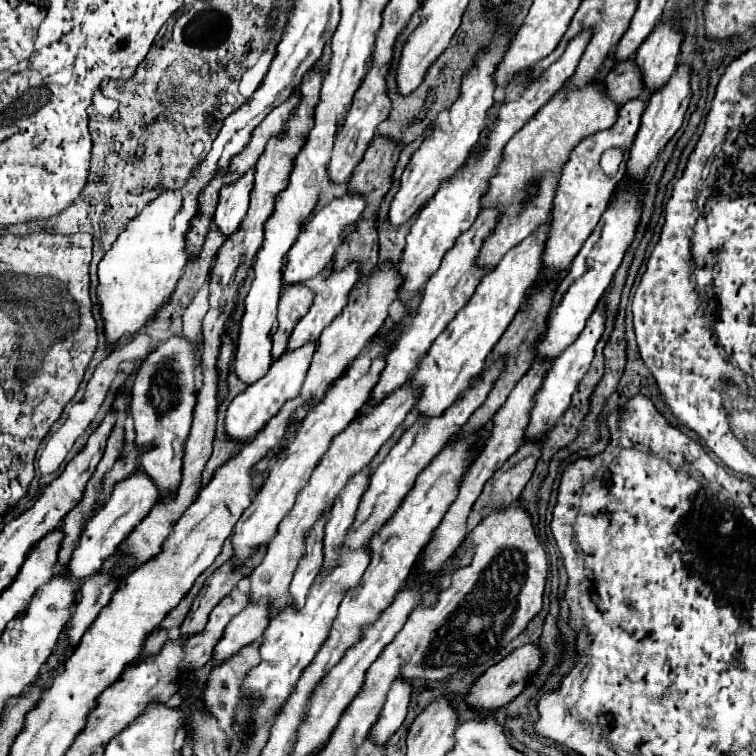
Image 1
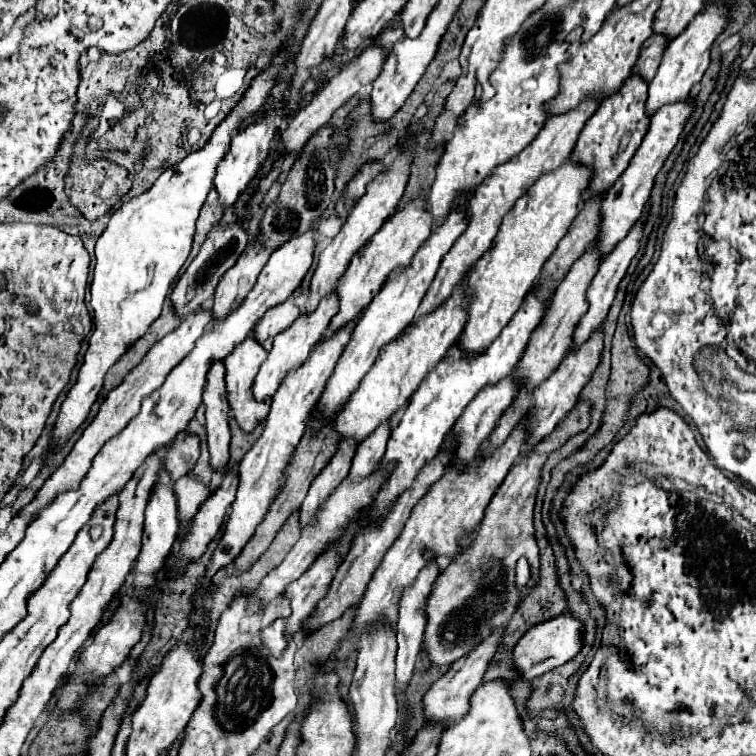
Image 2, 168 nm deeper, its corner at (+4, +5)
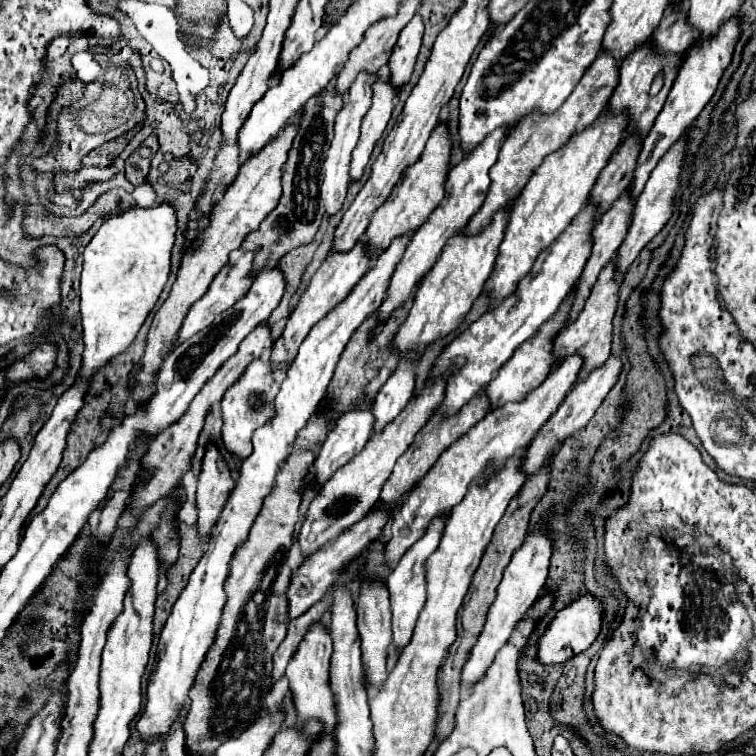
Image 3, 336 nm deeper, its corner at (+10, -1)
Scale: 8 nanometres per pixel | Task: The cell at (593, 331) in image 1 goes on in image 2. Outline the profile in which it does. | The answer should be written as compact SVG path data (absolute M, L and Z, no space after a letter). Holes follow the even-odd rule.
M639 220L639 224L635 224L635 228L631 228L631 232L627 234L627 240L621 240L617 246L615 246L615 252L611 252L611 256L607 256L601 266L599 266L599 272L595 274L589 290L587 290L587 312L583 314L583 318L579 320L577 328L575 328L575 336L573 336L573 346L579 346L583 342L589 340L589 336L603 324L603 320L607 318L607 312L609 312L609 306L613 304L613 298L615 298L615 292L617 292L617 286L619 282L623 280L633 256L637 254L639 250L639 240L641 240L641 232L643 232L643 220Z

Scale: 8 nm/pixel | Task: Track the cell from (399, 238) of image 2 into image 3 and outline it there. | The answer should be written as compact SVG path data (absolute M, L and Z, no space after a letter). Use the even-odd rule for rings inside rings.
M439 122L435 126L433 134L429 136L429 142L423 150L421 158L413 166L405 168L405 172L403 172L401 180L397 182L397 186L393 188L389 200L383 202L373 214L373 220L365 232L369 252L373 256L379 256L379 252L385 250L389 246L389 240L393 240L395 236L413 234L417 230L417 226L421 226L421 222L425 222L425 218L429 218L429 214L439 206L439 202L443 198L443 190L445 190L447 172L449 172L449 160L451 160L451 136L447 130L447 122Z

